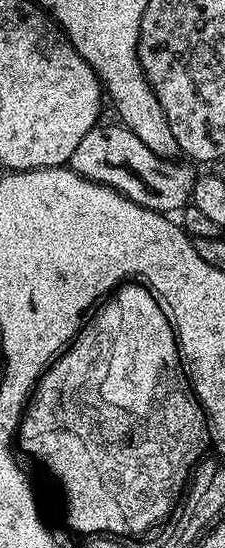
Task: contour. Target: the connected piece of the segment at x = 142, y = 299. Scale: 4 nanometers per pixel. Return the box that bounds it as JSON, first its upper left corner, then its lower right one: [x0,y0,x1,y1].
[18,284,204,532]

